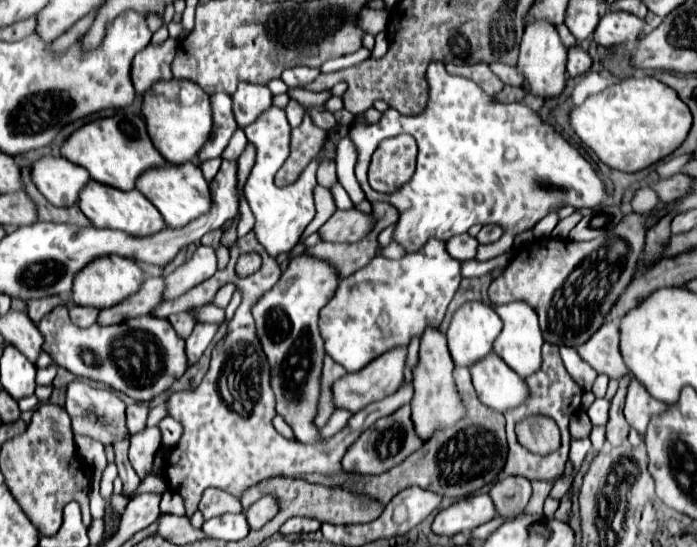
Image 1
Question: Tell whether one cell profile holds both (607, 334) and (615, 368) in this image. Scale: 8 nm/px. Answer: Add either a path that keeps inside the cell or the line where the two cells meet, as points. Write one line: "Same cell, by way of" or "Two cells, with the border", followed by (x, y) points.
Same cell, by way of (612, 350)

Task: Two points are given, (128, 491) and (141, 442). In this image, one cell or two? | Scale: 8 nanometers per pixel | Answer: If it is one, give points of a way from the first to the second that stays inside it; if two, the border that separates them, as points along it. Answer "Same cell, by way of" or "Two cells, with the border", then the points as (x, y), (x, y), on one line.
Two cells, with the border (128, 439), (129, 460), (132, 464), (132, 467), (136, 470), (136, 473), (138, 474), (140, 481)

